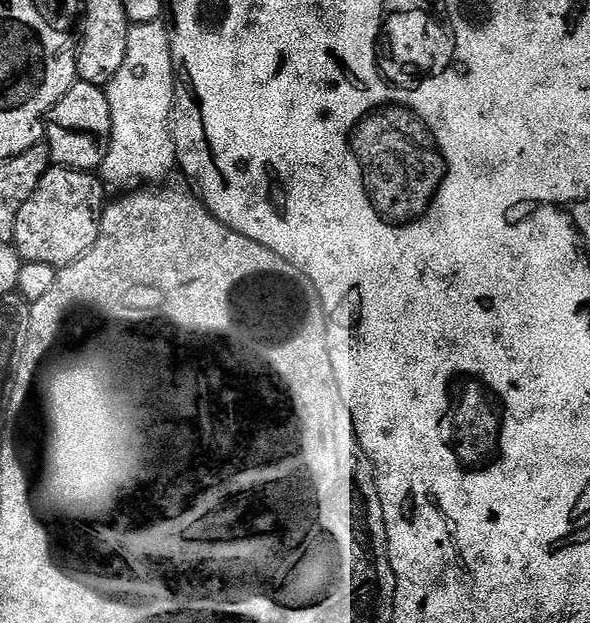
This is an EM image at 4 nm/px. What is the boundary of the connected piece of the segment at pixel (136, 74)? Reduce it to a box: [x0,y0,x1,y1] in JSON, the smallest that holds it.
[101,20,177,191]

